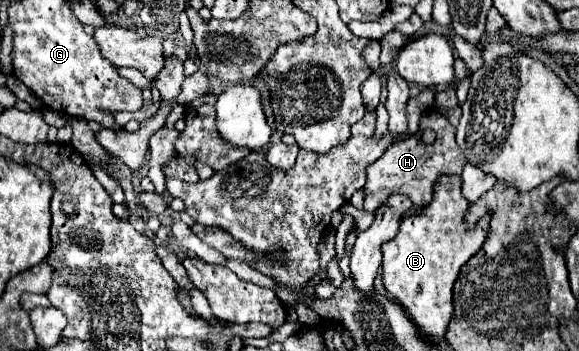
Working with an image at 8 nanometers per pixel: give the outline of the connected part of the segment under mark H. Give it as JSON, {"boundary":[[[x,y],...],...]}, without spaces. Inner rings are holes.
{"boundary":[[[436,109],[426,111],[420,119],[420,131],[416,135],[392,143],[384,151],[384,155],[368,167],[368,179],[364,185],[364,211],[374,211],[376,205],[380,205],[380,201],[384,201],[384,197],[388,197],[390,191],[400,191],[406,197],[416,199],[418,207],[428,205],[428,201],[432,201],[432,187],[434,187],[436,179],[442,173],[458,175],[462,171],[462,167],[466,165],[466,157],[460,151],[460,147],[456,145],[454,135],[456,135],[456,129],[448,123],[446,117],[442,117]],[[424,129],[432,129],[436,133],[436,141],[432,145],[424,145],[420,141]]]}

